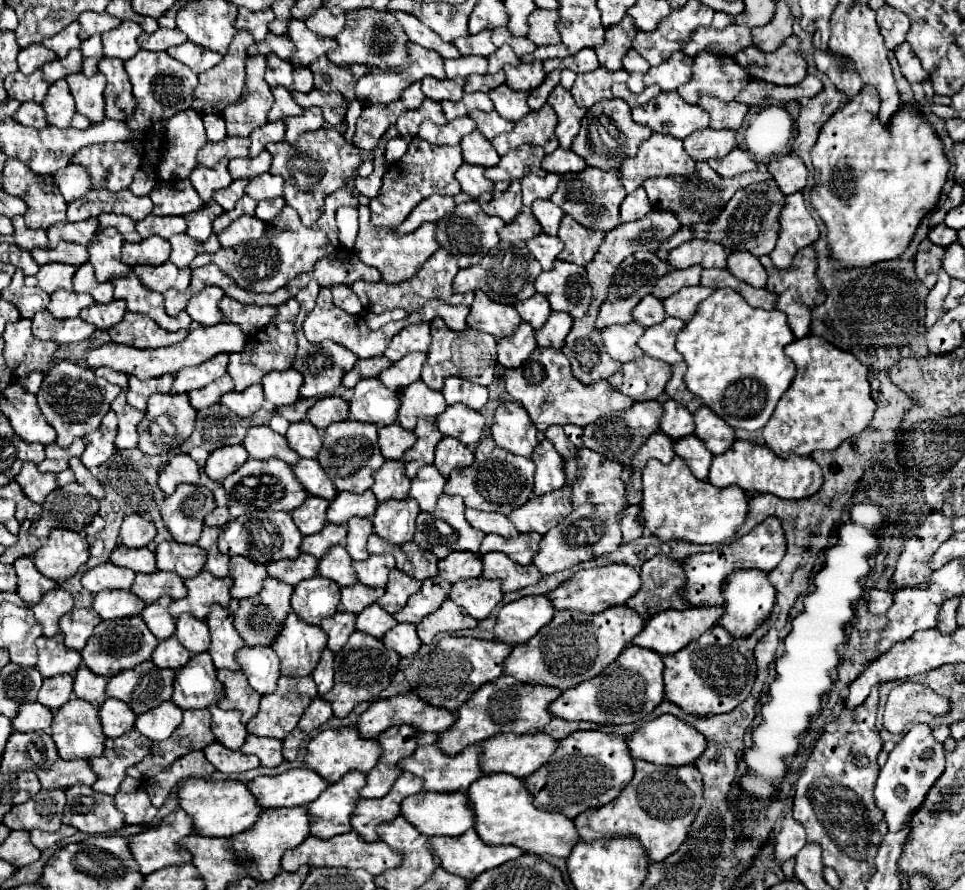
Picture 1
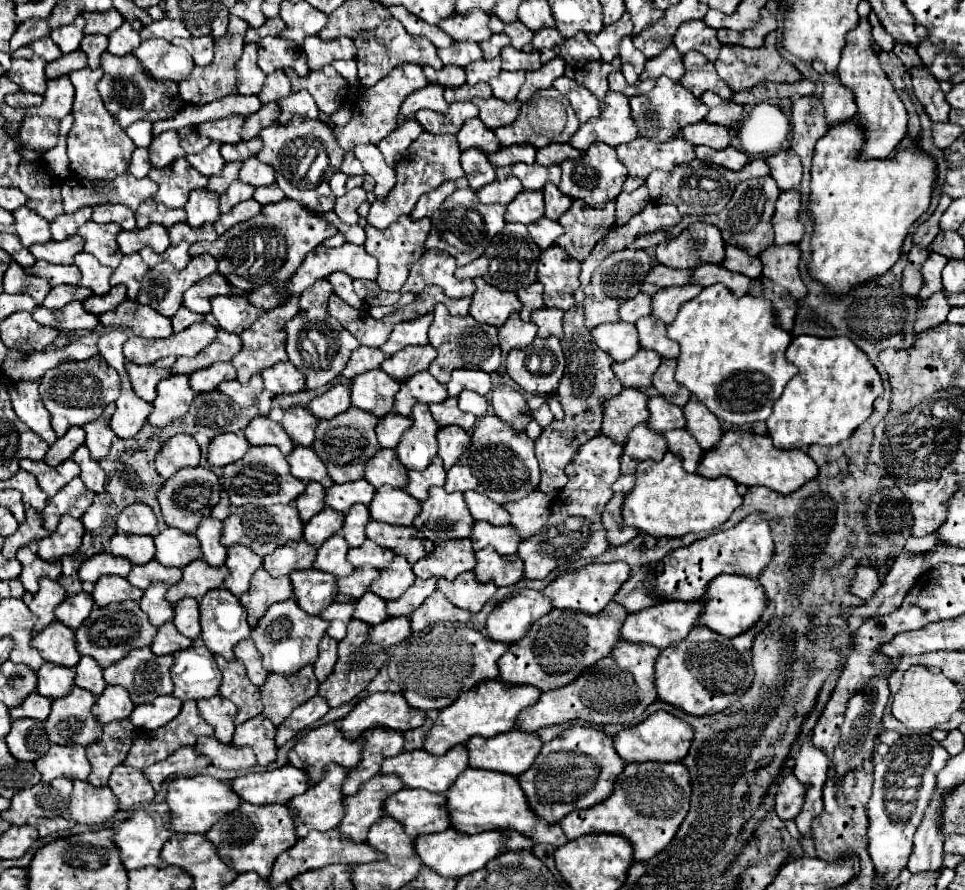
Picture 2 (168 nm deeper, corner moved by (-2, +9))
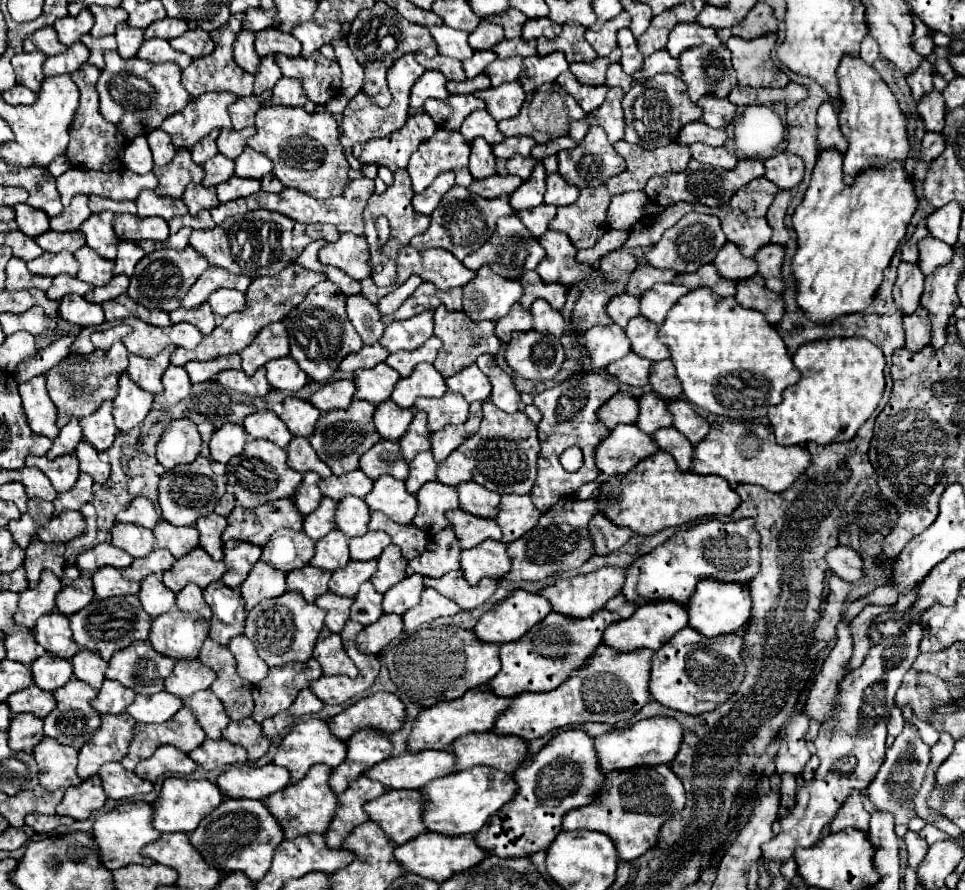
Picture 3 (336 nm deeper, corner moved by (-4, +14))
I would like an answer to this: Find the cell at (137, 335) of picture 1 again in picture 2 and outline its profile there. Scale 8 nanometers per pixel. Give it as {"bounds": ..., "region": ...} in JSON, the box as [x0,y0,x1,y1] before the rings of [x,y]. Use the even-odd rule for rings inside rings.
{"bounds":[99,300,173,338],"region":[[[125,300],[115,310],[99,316],[103,326],[131,328],[141,338],[169,338],[173,334],[171,320],[157,314],[149,306],[141,306],[135,300]]]}

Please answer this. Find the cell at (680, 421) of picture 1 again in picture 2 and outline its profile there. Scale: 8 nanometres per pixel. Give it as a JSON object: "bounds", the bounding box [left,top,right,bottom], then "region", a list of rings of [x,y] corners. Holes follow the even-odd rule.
{"bounds":[647,396,685,432],"region":[[[653,396],[647,402],[647,410],[649,410],[649,420],[647,420],[647,428],[651,432],[667,432],[667,430],[675,430],[675,428],[685,428],[685,416],[681,412],[679,406],[667,402],[663,396]]]}

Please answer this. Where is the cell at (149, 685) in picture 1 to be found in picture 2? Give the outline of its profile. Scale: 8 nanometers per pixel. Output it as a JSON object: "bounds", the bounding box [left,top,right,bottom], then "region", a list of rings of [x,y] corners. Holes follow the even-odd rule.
{"bounds":[105,646,173,704],"region":[[[147,646],[133,650],[127,658],[115,662],[115,666],[105,668],[105,682],[123,686],[133,704],[147,704],[157,696],[171,694],[173,682],[169,668],[173,656],[155,656]]]}

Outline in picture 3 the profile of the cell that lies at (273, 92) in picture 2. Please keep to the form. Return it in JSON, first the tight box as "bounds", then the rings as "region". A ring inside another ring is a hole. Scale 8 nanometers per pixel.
{"bounds":[253,57,283,95],"region":[[[263,57],[261,59],[261,69],[255,75],[255,89],[253,89],[253,93],[255,95],[263,95],[265,91],[273,89],[275,83],[281,77],[283,77],[283,73],[281,73],[279,65],[275,63],[275,57]]]}

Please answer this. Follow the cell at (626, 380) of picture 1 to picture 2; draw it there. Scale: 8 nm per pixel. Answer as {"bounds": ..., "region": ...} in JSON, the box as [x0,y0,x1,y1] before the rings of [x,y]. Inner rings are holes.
{"bounds":[611,350,661,388],"region":[[[639,350],[631,360],[613,362],[611,370],[619,378],[623,386],[631,388],[647,388],[651,386],[651,376],[659,368],[661,358],[651,350]]]}

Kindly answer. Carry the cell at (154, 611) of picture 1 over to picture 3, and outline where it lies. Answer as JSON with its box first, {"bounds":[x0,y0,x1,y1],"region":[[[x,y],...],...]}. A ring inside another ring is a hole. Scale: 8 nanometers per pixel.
{"bounds":[139,575,175,617],"region":[[[153,575],[147,577],[147,581],[141,583],[141,591],[139,591],[139,599],[143,609],[151,615],[157,617],[161,613],[167,613],[175,607],[175,593],[169,591],[163,581],[161,575]]]}

